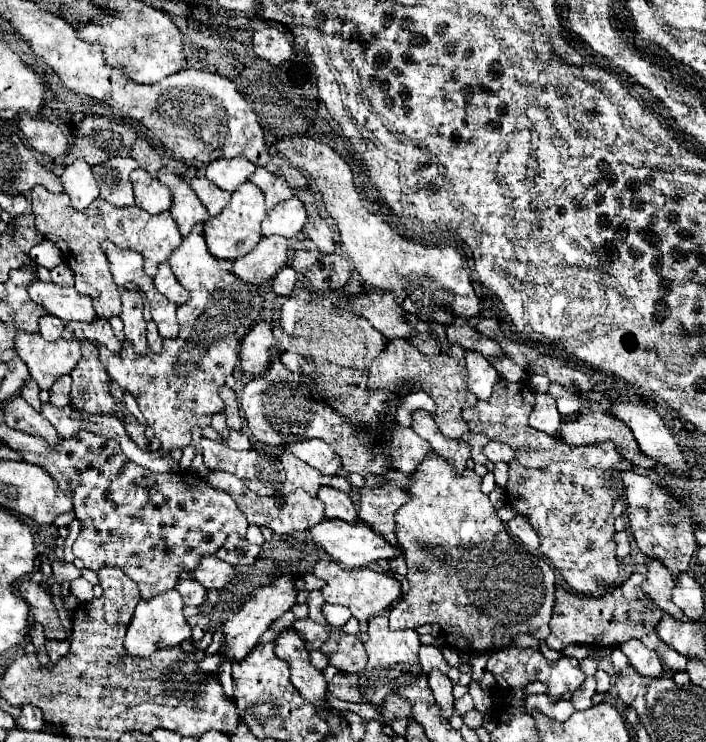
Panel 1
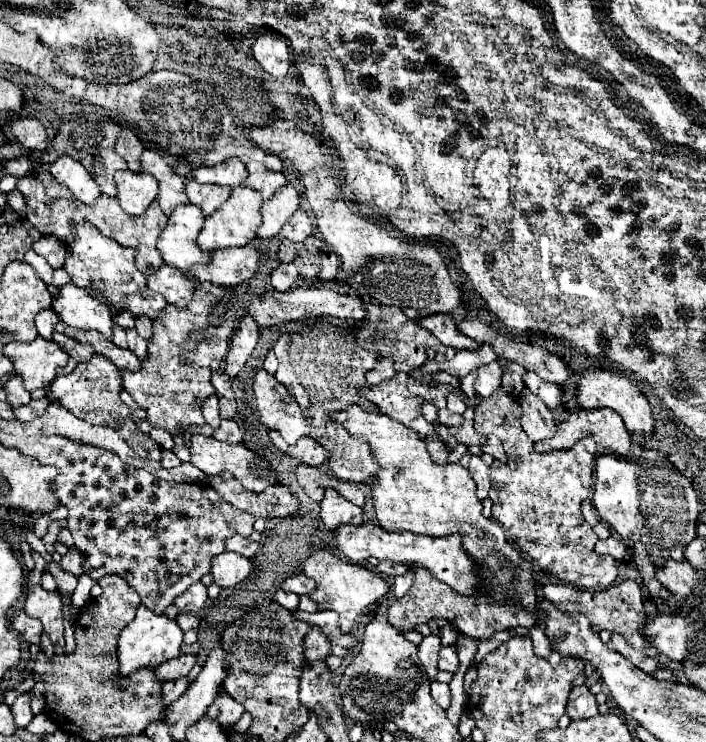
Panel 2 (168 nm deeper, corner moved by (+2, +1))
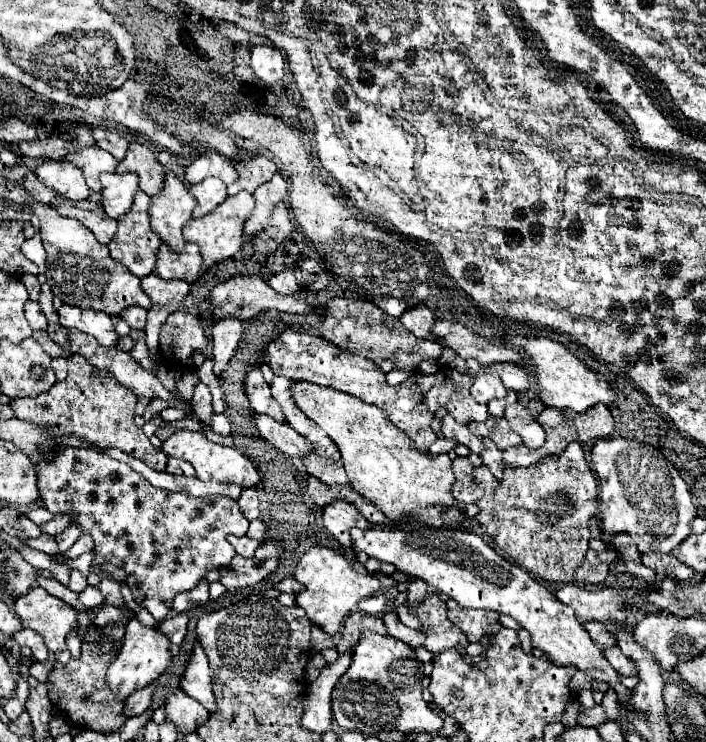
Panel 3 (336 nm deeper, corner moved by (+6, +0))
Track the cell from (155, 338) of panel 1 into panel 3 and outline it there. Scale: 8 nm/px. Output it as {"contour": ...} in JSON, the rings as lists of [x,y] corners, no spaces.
{"contour":[[[129,306],[129,310],[121,312],[121,318],[135,330],[143,330],[145,322],[147,322],[147,310],[139,308],[139,306]]]}

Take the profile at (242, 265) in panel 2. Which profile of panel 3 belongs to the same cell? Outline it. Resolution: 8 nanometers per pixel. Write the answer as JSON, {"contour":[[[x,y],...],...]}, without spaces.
{"contour":[[[187,244],[181,254],[167,250],[167,246],[163,246],[159,248],[157,256],[159,258],[157,258],[155,272],[161,278],[173,278],[173,280],[177,278],[177,280],[185,280],[193,284],[207,272],[203,268],[203,258],[197,244]]]}

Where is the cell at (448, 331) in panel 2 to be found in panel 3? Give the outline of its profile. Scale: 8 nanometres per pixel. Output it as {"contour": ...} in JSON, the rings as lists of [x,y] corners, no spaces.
{"contour":[[[417,306],[413,310],[407,310],[403,316],[401,316],[401,322],[403,326],[415,334],[417,338],[433,338],[433,340],[439,340],[435,334],[431,334],[431,328],[435,324],[435,314],[427,308],[427,306]]]}

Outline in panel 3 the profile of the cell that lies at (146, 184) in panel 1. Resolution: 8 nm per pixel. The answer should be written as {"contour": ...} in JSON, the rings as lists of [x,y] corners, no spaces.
{"contour":[[[101,174],[101,198],[103,198],[103,210],[109,218],[121,218],[125,216],[131,206],[135,192],[139,190],[139,178],[137,174]]]}

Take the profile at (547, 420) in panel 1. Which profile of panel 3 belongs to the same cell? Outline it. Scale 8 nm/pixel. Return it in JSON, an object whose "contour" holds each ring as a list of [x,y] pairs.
{"contour":[[[509,404],[503,414],[511,426],[513,432],[517,432],[523,438],[523,444],[529,448],[541,448],[545,442],[545,430],[535,420],[535,416],[521,404]]]}

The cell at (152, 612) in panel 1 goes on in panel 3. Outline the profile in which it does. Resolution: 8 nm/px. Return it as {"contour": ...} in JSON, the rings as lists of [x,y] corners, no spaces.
{"contour":[[[135,616],[127,622],[127,632],[123,638],[123,646],[119,656],[115,658],[115,662],[111,662],[109,670],[107,670],[107,682],[113,690],[113,694],[117,694],[117,698],[127,698],[129,694],[133,694],[137,688],[147,686],[149,682],[153,682],[155,678],[159,678],[165,668],[171,662],[171,652],[169,652],[169,638],[165,634],[161,634],[157,628],[145,626],[141,624]]]}

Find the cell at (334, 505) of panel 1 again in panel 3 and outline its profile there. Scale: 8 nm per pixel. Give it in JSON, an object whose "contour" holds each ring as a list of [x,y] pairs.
{"contour":[[[331,500],[323,508],[323,524],[345,548],[351,548],[349,530],[353,526],[369,528],[369,522],[355,510],[355,506],[345,500]]]}

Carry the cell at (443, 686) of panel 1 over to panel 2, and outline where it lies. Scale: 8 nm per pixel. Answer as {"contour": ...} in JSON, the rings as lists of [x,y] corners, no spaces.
{"contour":[[[427,635],[421,639],[421,643],[417,647],[419,647],[417,655],[419,655],[421,663],[425,665],[429,679],[433,681],[435,673],[439,671],[437,669],[437,657],[439,657],[439,649],[441,649],[441,639],[437,635]]]}

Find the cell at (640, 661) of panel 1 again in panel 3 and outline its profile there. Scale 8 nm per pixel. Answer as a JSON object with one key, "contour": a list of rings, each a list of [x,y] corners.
{"contour":[[[611,646],[603,650],[605,658],[609,660],[609,664],[621,674],[621,676],[635,676],[637,674],[637,666],[635,662],[631,662],[631,658],[627,658],[619,646]]]}

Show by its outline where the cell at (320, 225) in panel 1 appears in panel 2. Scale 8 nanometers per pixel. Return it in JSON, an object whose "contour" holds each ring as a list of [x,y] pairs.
{"contour":[[[297,209],[293,213],[293,217],[283,225],[281,237],[287,241],[305,241],[305,237],[309,237],[313,233],[313,223],[309,219],[309,215],[303,209]]]}

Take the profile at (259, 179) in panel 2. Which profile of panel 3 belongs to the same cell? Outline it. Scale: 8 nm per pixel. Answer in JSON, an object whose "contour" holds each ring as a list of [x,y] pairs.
{"contour":[[[265,156],[239,160],[239,162],[235,162],[235,168],[239,172],[239,178],[237,178],[237,182],[233,182],[233,184],[227,186],[229,194],[237,194],[241,190],[255,192],[261,184],[269,182],[273,178],[273,174],[277,172],[275,162],[269,160],[269,158],[265,158]]]}

